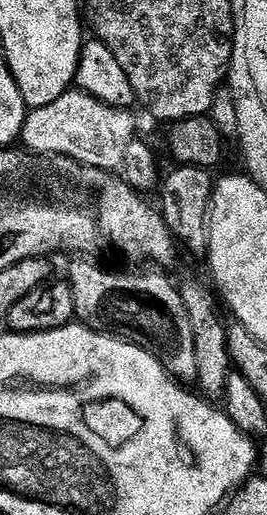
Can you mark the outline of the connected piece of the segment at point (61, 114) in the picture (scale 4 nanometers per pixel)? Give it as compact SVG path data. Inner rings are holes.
M68 90L61 98L57 98L55 104L32 111L23 124L23 132L31 139L29 148L32 153L54 154L92 168L119 170L123 166L125 150L133 139L132 133L127 131L134 124L134 118L126 111L119 115L119 120L115 120L115 116L111 116L111 107L107 104L95 108L95 104L79 100L78 90ZM87 112L95 112L95 116L87 116Z

